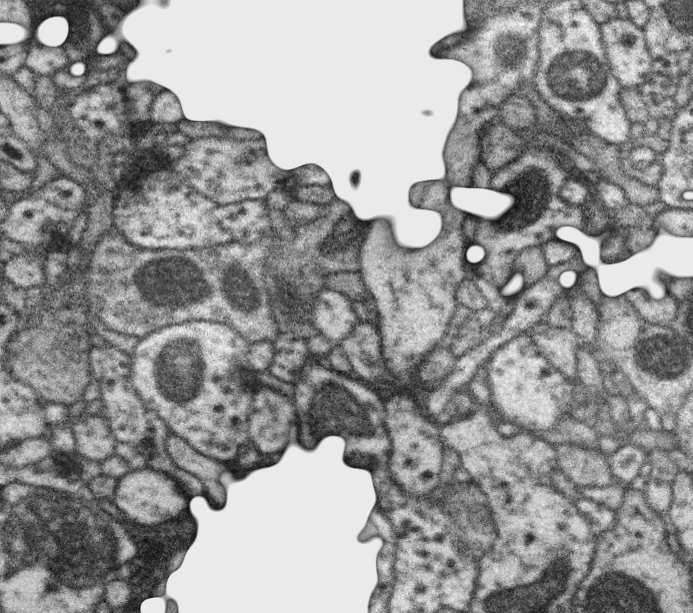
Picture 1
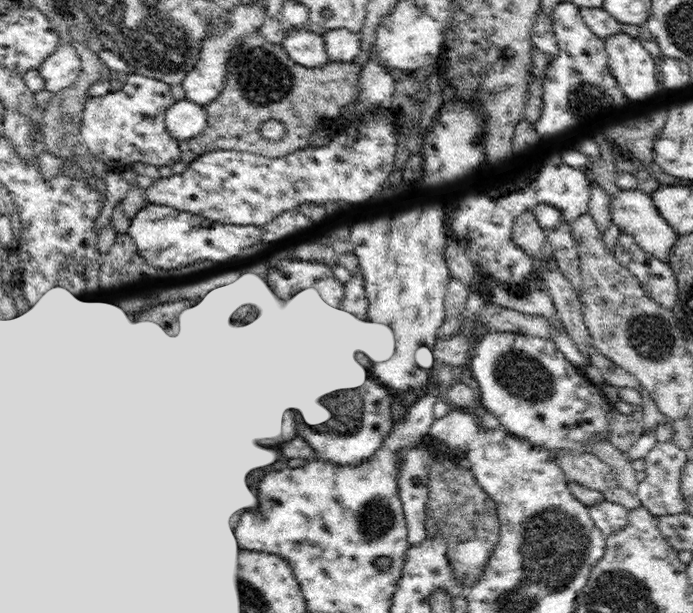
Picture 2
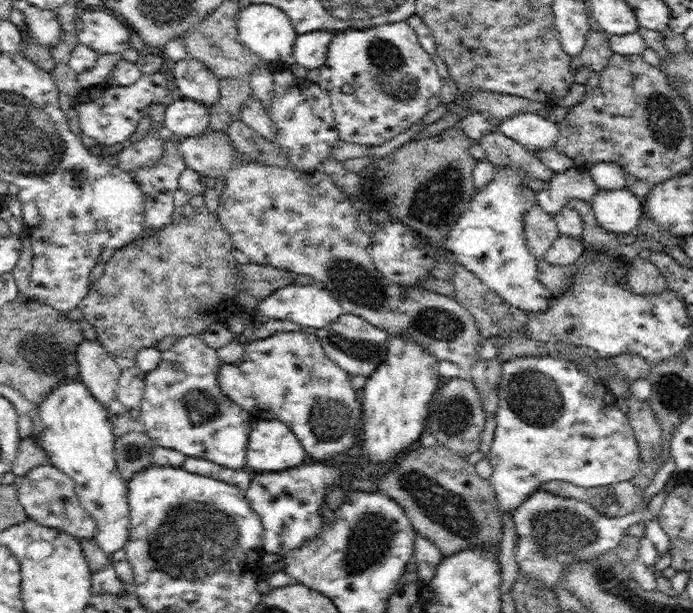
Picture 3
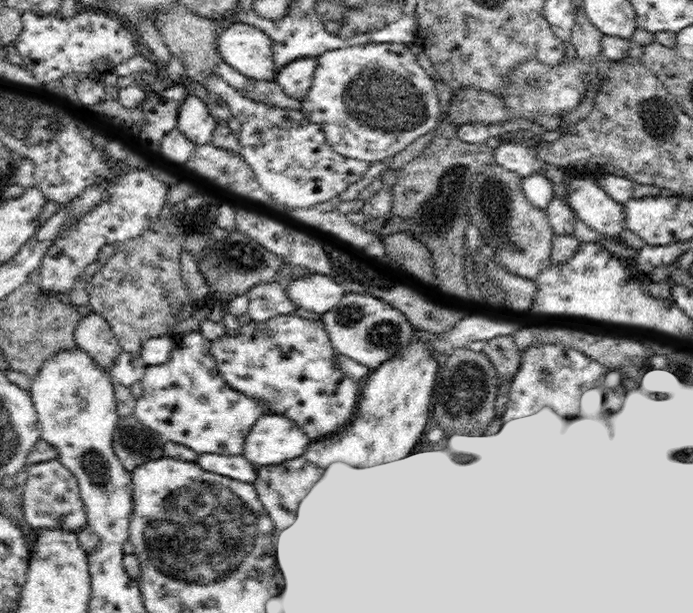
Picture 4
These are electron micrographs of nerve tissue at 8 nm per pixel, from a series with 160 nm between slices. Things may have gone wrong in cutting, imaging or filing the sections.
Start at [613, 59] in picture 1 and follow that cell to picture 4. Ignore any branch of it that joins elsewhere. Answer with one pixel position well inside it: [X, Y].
[606, 5]

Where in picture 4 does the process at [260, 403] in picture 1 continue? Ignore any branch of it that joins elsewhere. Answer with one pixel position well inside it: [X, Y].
[273, 439]

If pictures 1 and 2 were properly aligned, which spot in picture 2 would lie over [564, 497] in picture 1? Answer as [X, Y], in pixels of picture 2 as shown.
[561, 489]

